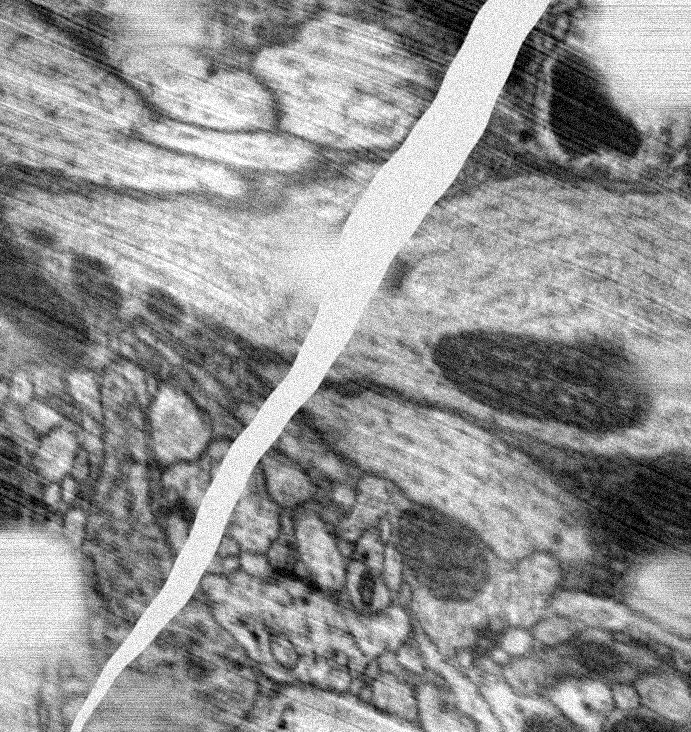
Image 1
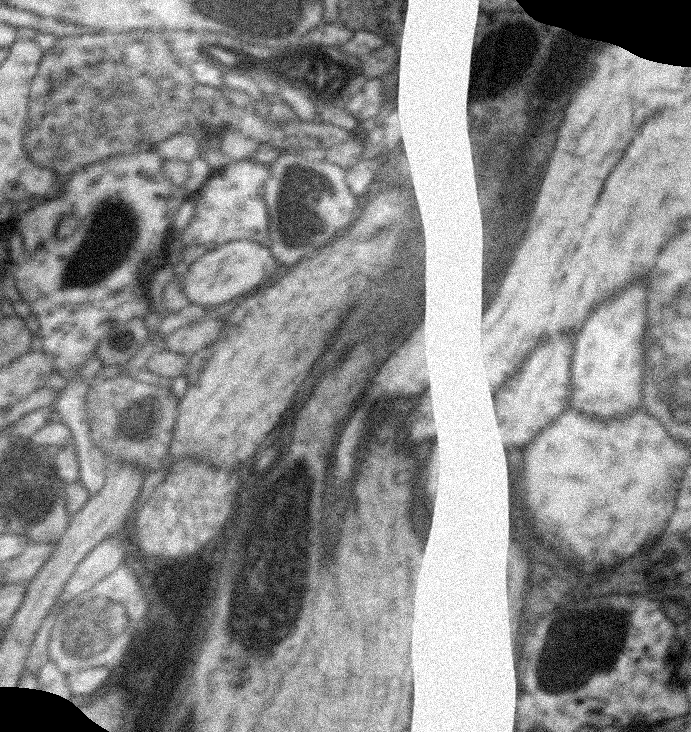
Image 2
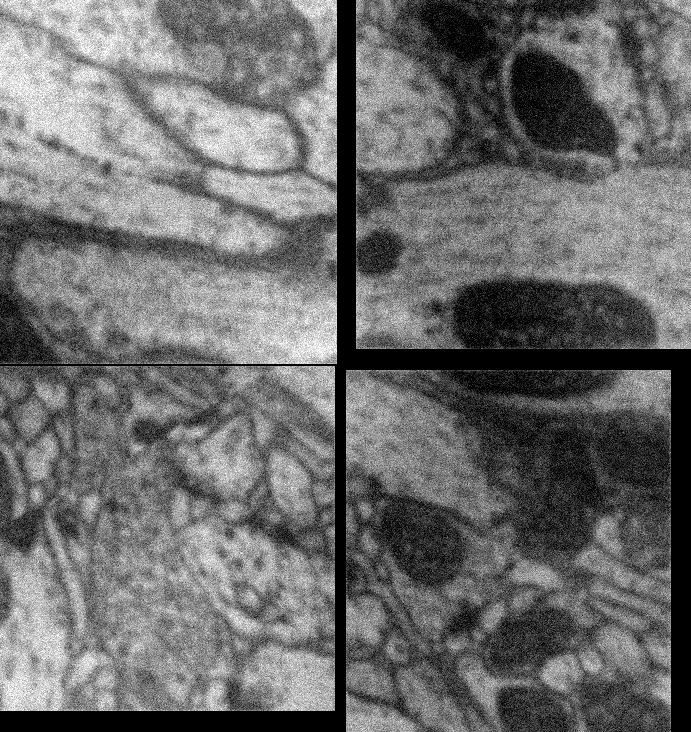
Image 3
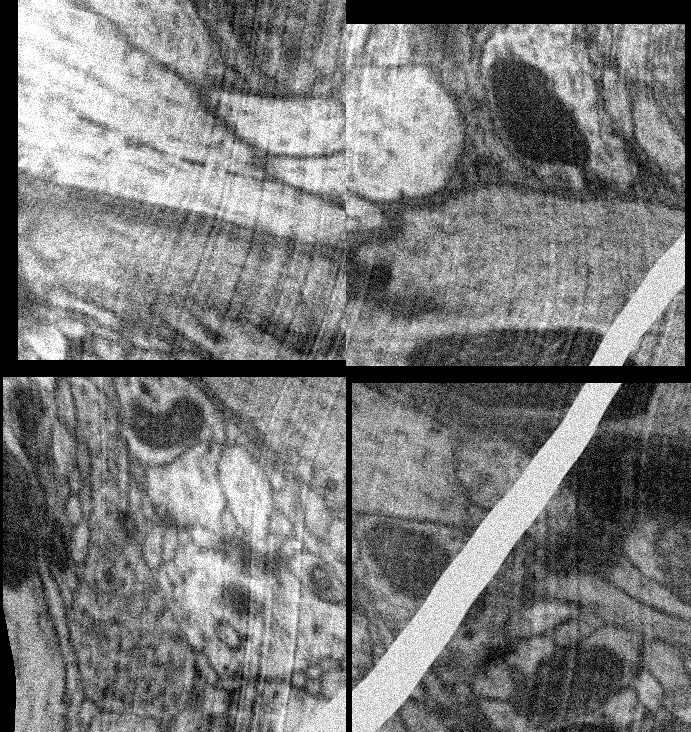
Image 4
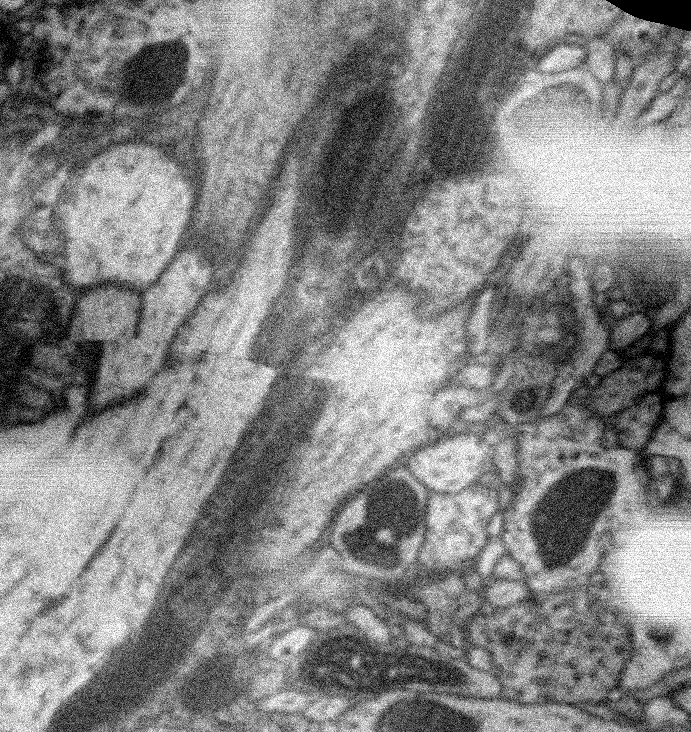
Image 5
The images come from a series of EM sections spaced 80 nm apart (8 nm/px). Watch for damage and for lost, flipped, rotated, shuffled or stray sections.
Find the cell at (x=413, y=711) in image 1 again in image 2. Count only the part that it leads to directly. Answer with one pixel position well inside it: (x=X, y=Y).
(x=12, y=339)

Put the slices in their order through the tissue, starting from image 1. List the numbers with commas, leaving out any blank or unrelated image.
1, 3, 4, 2, 5

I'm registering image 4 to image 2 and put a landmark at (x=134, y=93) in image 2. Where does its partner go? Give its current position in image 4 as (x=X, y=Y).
(x=114, y=612)

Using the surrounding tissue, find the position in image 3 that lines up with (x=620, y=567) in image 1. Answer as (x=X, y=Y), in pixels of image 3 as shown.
(x=579, y=528)

